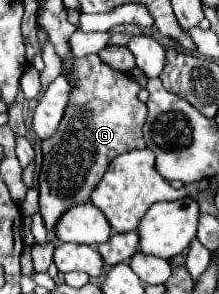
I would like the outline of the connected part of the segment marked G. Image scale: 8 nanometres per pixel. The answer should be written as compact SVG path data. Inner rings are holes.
M90 54L62 64L62 74L70 82L70 102L56 134L42 140L42 168L38 176L40 214L54 236L54 222L64 210L90 200L90 192L106 172L112 158L144 148L142 126L148 108L138 100L140 84L128 74L108 68L98 54Z

